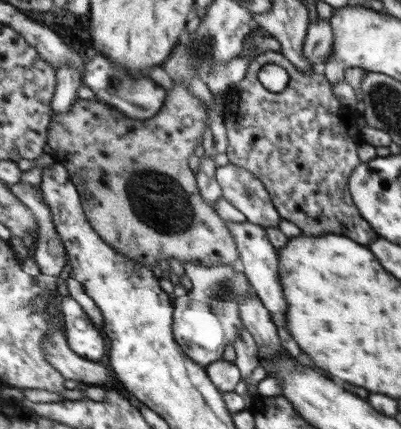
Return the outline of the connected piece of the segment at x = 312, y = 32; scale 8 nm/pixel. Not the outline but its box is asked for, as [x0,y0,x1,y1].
[302,17,333,74]

